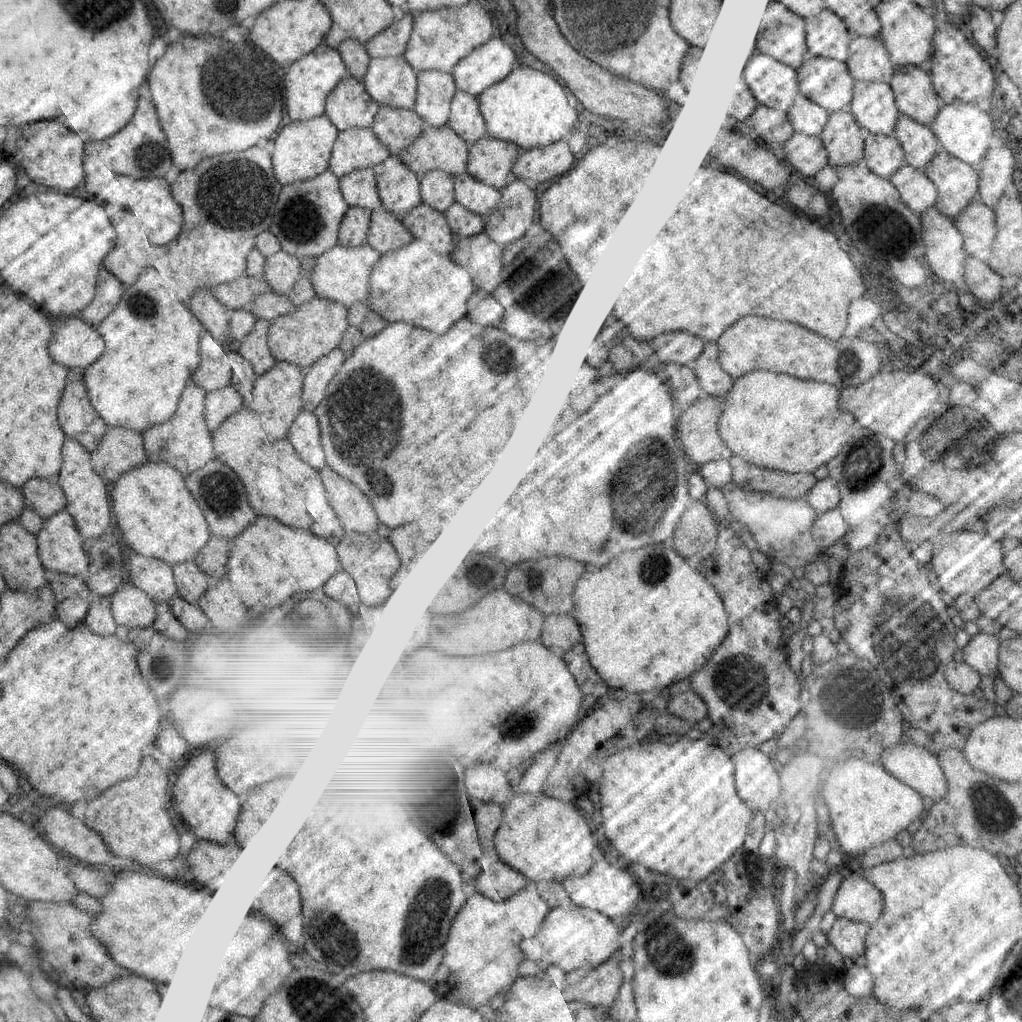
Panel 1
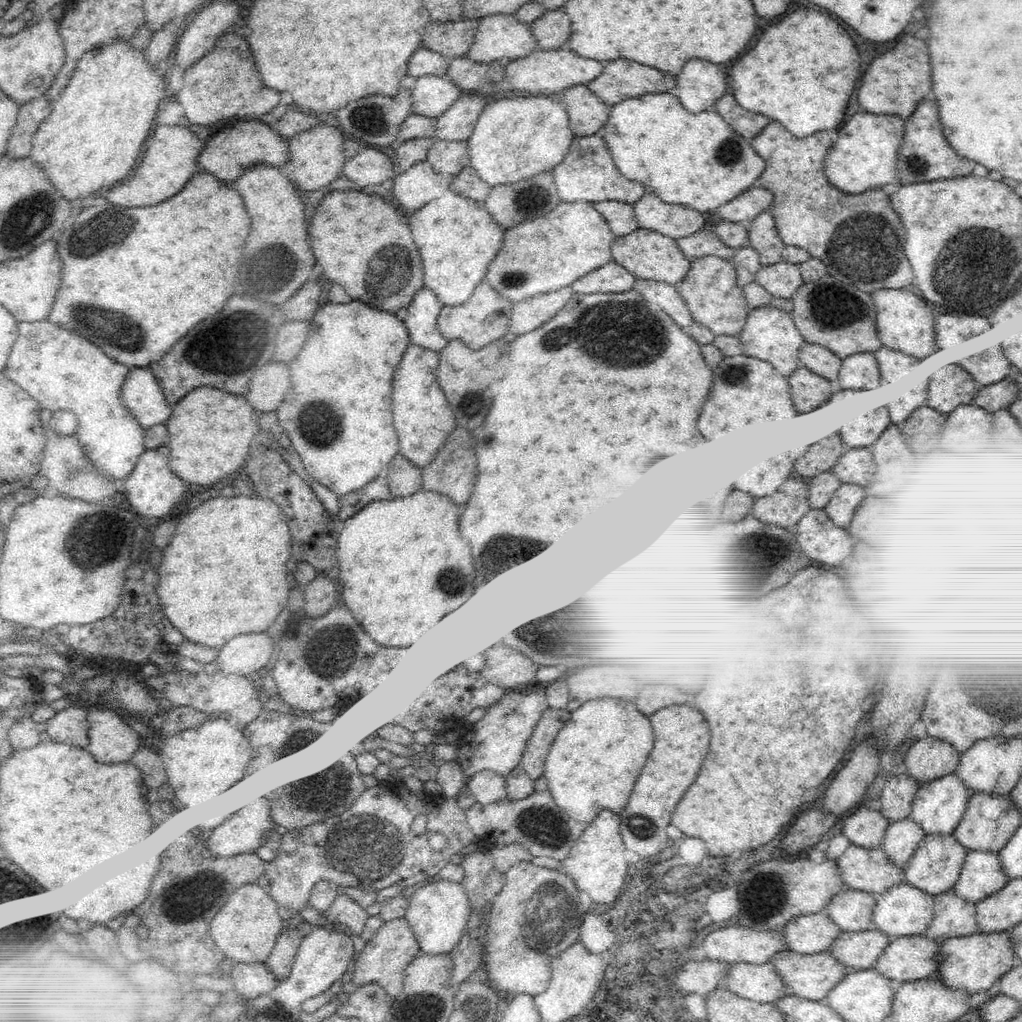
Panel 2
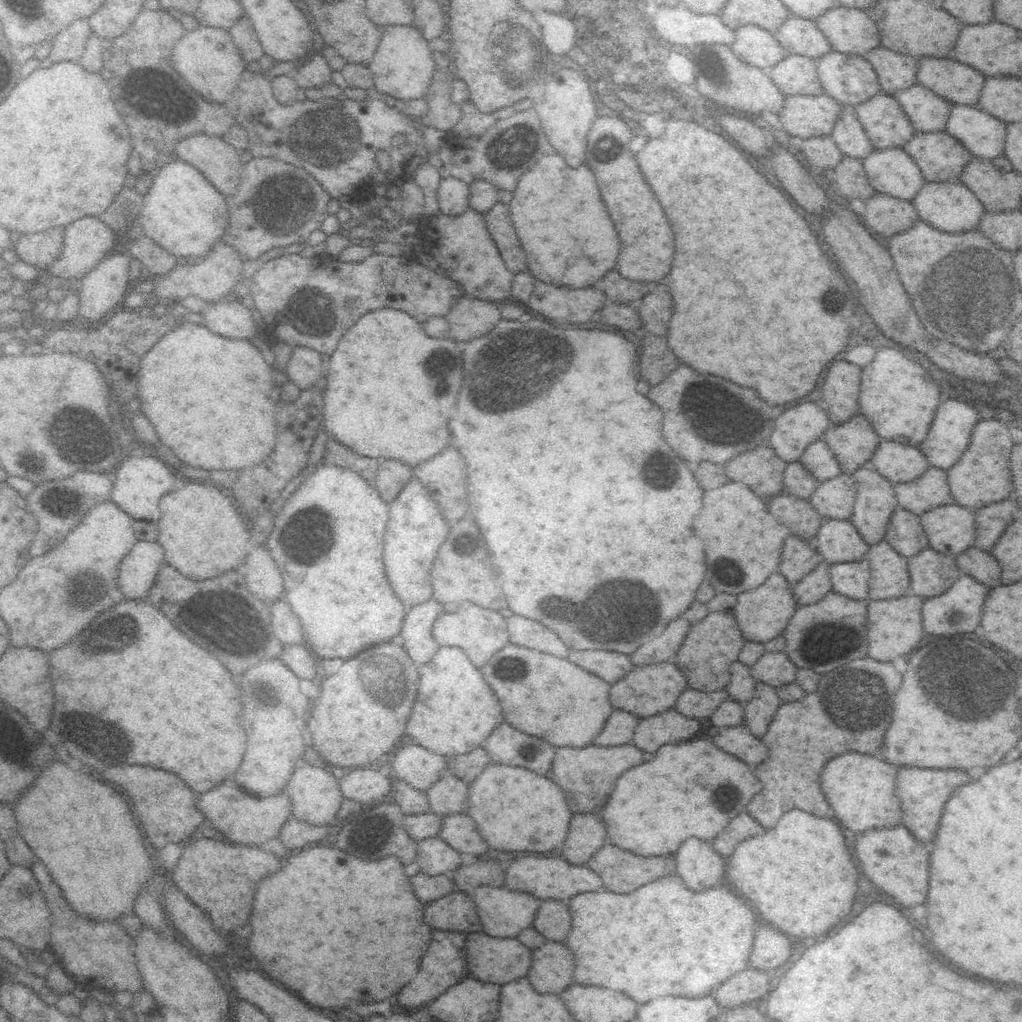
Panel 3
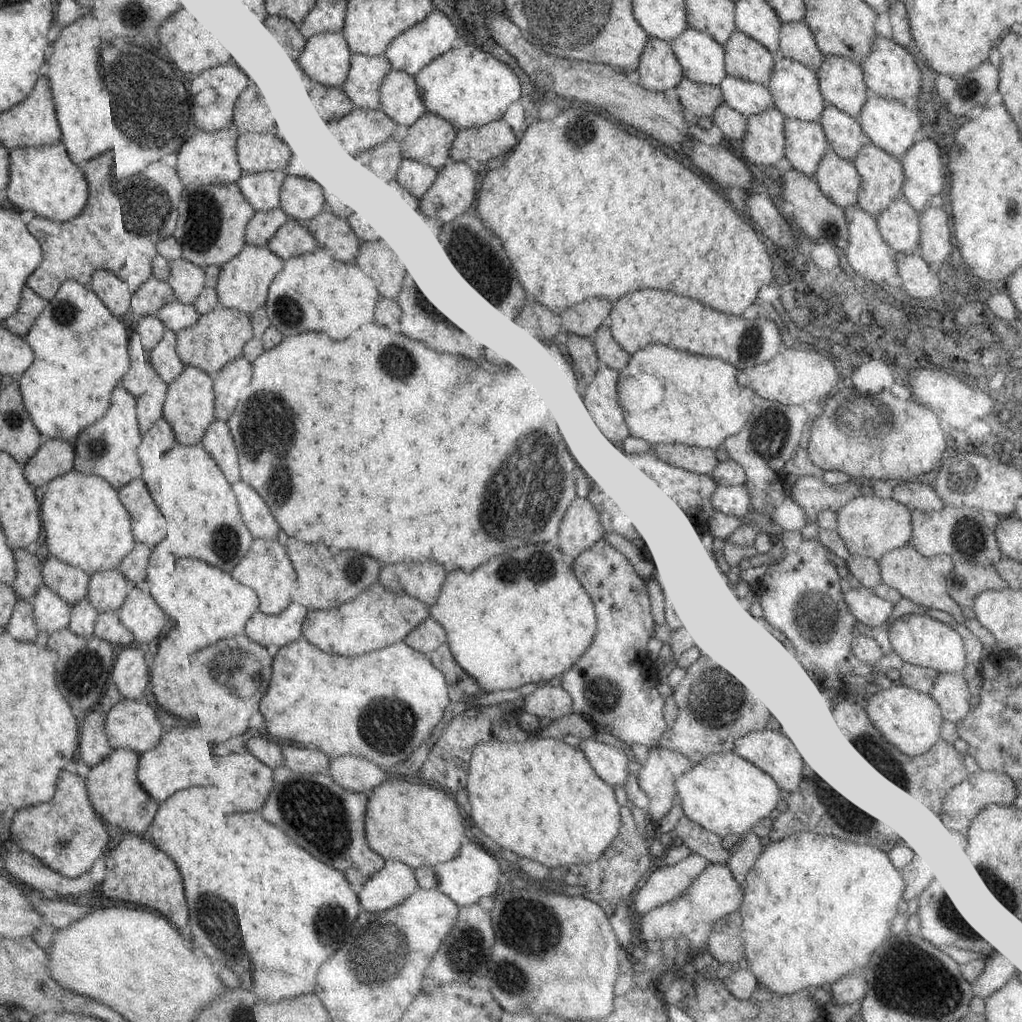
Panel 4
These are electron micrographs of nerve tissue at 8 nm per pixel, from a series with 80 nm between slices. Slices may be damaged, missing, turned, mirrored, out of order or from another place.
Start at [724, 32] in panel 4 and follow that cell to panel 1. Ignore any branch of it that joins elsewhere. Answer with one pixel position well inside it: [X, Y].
[781, 34]

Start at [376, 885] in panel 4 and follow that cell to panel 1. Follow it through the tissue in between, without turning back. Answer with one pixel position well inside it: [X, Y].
[521, 916]

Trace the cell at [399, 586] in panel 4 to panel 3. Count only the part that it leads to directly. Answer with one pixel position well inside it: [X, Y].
[444, 475]

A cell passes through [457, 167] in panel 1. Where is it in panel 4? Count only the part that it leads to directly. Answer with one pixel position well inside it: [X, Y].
[363, 130]

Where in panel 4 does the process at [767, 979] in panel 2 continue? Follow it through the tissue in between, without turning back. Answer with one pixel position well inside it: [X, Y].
[898, 225]

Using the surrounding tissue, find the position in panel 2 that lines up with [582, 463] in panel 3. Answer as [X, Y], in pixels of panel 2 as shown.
[589, 478]

